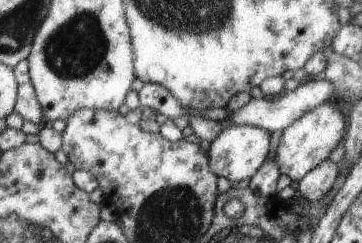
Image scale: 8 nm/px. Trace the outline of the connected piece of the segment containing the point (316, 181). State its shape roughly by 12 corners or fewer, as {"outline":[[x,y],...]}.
{"outline":[[327,158],[294,184],[317,202],[331,190],[340,168]]}

